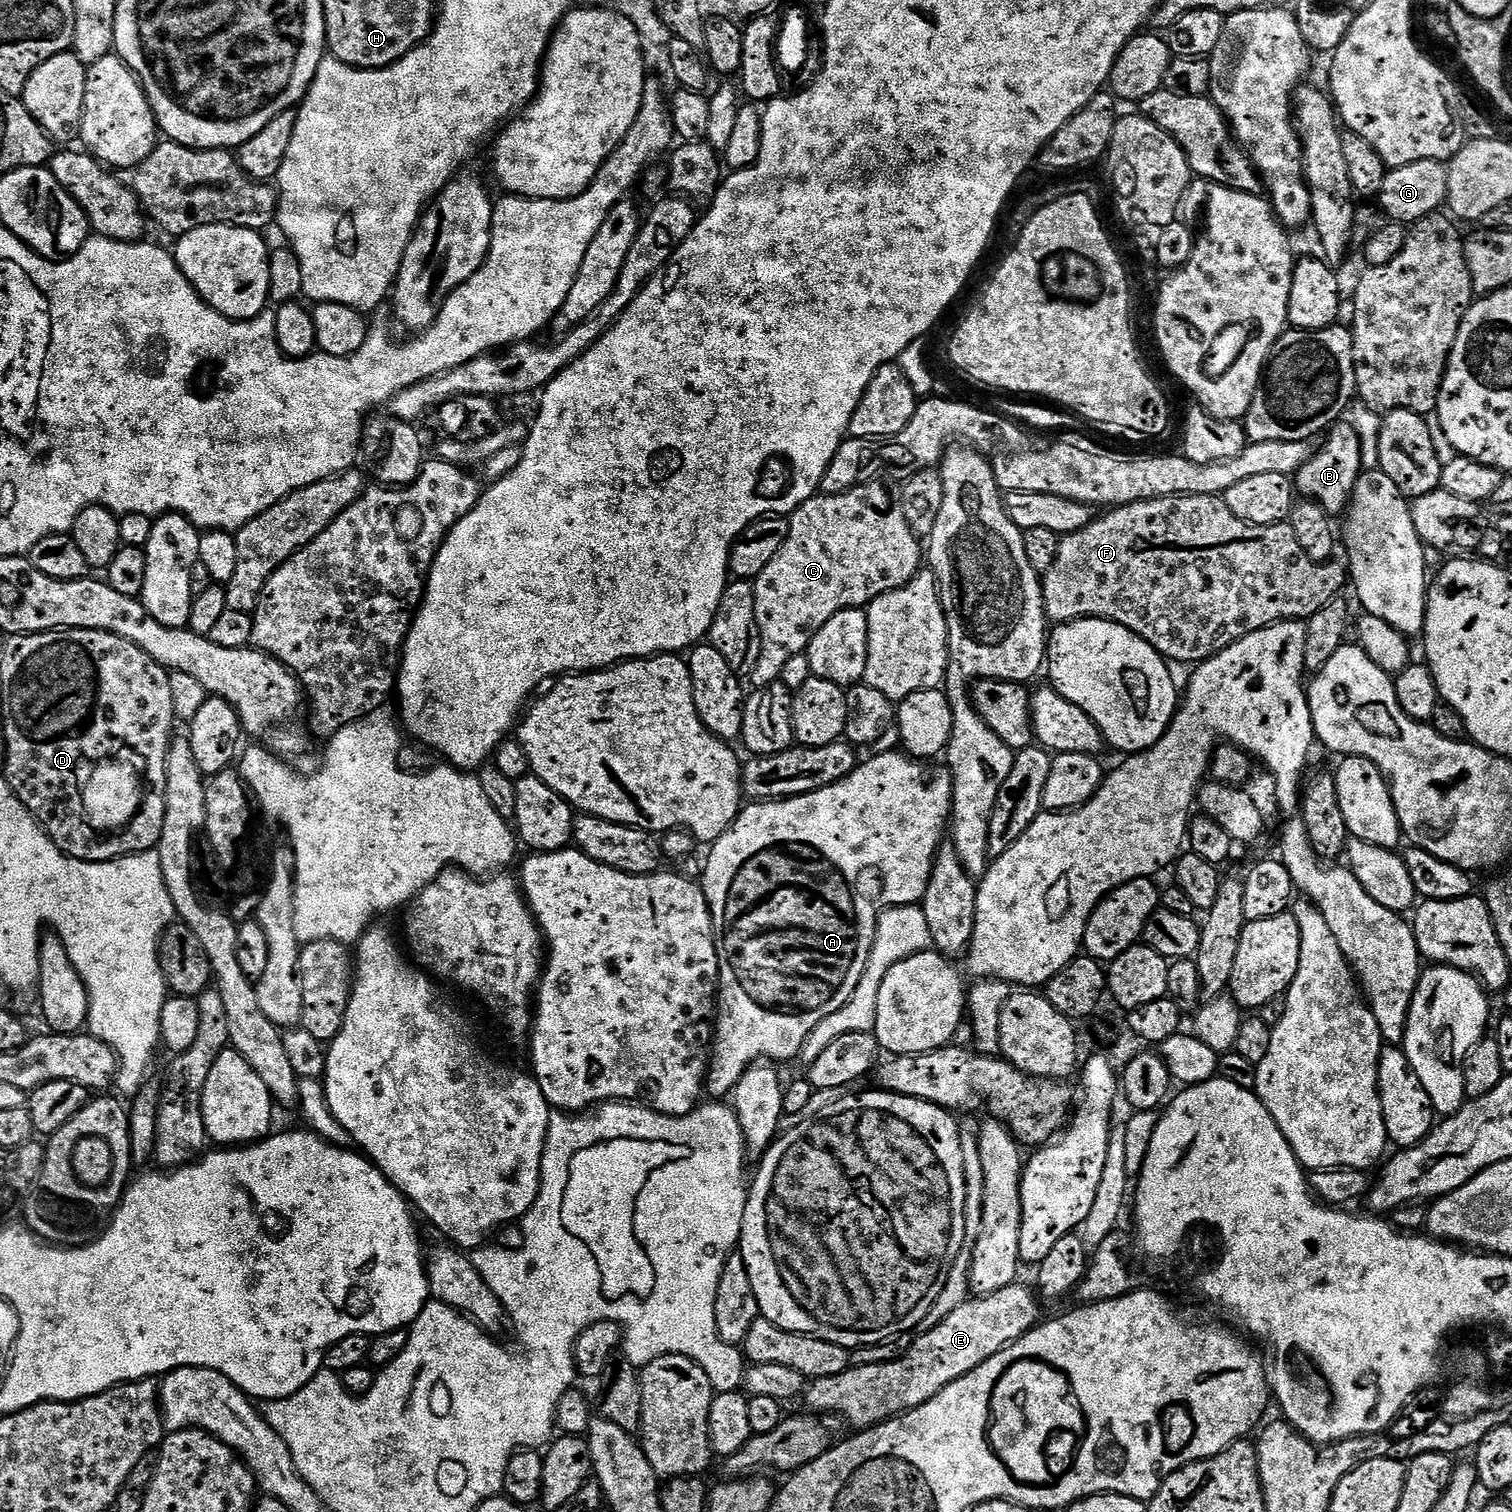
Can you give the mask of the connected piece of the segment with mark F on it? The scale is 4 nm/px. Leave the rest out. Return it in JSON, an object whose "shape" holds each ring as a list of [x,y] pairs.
{"shape":[[[1163,496],[1153,500],[1139,500],[1133,504],[1121,504],[1105,512],[1108,513],[1101,520],[1100,517],[1093,519],[1092,523],[1082,530],[1060,537],[1054,566],[1050,566],[1050,570],[1042,576],[1045,617],[1049,621],[1054,620],[1057,625],[1080,619],[1102,619],[1120,623],[1148,642],[1168,662],[1177,660],[1180,664],[1195,666],[1200,661],[1208,660],[1214,654],[1226,650],[1226,646],[1246,638],[1246,634],[1254,634],[1258,630],[1269,628],[1271,624],[1278,624],[1282,620],[1307,622],[1311,616],[1318,614],[1318,610],[1322,610],[1322,606],[1326,606],[1343,593],[1340,591],[1343,590],[1344,584],[1346,588],[1345,565],[1336,564],[1337,562],[1314,562],[1314,558],[1310,558],[1306,550],[1302,550],[1298,538],[1294,538],[1291,523],[1258,526],[1242,522],[1242,518],[1235,516],[1220,496]]]}

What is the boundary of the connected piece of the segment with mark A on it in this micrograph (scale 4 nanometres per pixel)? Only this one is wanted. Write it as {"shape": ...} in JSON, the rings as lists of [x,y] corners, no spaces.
{"shape":[[[900,750],[872,756],[865,764],[864,761],[857,763],[856,768],[848,776],[826,785],[825,788],[802,793],[800,796],[790,796],[788,799],[765,799],[763,802],[752,802],[741,807],[736,821],[718,839],[711,841],[709,848],[712,849],[708,852],[708,861],[702,864],[702,887],[712,915],[712,933],[716,939],[720,983],[714,1039],[706,1077],[706,1092],[707,1095],[712,1095],[709,1097],[727,1097],[752,1064],[760,1061],[795,1061],[810,1030],[814,1030],[814,1026],[818,1026],[822,1018],[834,1014],[834,1010],[842,1010],[850,994],[854,994],[854,986],[858,986],[858,978],[862,978],[862,970],[866,970],[866,962],[874,946],[876,920],[880,913],[886,908],[897,908],[907,904],[919,905],[923,901],[932,873],[932,864],[945,839],[952,814],[952,776],[948,773],[947,767],[931,768],[932,766],[928,762],[913,760]]]}

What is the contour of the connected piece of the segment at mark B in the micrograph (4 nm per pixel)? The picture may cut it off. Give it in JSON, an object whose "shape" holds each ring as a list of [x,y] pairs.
{"shape":[[[1345,422],[1333,424],[1323,437],[1324,445],[1317,447],[1312,456],[1294,474],[1294,487],[1305,501],[1322,506],[1328,513],[1343,513],[1352,498],[1364,464],[1364,448],[1360,436]]]}

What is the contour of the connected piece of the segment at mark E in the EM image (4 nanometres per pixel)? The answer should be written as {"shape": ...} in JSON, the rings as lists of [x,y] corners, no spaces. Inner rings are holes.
{"shape":[[[1017,1282],[989,1296],[965,1300],[929,1333],[917,1335],[908,1351],[896,1359],[884,1364],[857,1364],[834,1377],[813,1379],[807,1385],[803,1403],[808,1403],[813,1413],[835,1414],[852,1430],[875,1428],[893,1416],[903,1416],[930,1402],[947,1384],[958,1382],[958,1378],[970,1374],[1041,1323],[1041,1301],[1029,1288]]]}

